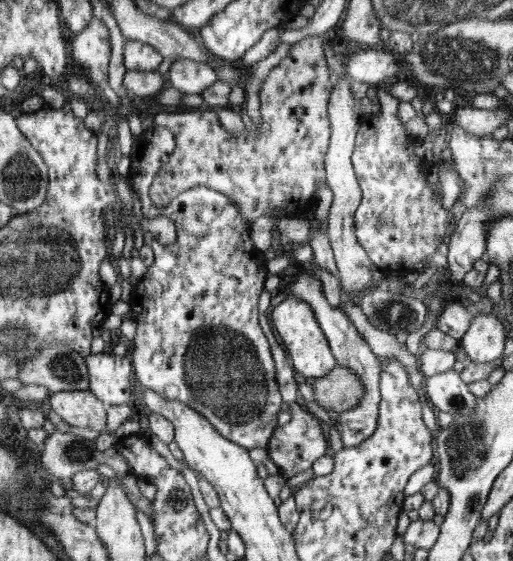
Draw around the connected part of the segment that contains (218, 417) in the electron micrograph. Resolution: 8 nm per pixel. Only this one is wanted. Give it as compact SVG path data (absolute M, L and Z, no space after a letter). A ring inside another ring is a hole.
M151 126L146 131L143 131L141 135L134 137L133 149L131 149L130 154L131 169L127 180L139 197L141 211L144 217L153 219L154 217L165 216L171 218L176 225L176 243L172 247L165 247L165 245L160 244L151 233L145 233L145 235L143 235L144 246L151 247L154 253L154 260L147 268L147 272L140 277L137 284L133 287L132 296L129 301L133 319L137 322L136 333L131 343L133 345L133 355L130 356L133 367L137 371L137 381L139 381L143 388L156 391L165 399L180 401L185 405L189 405L195 411L199 411L201 415L204 415L205 419L209 420L209 423L212 423L212 426L215 427L221 435L229 440L233 440L233 443L238 443L241 447L249 449L255 449L256 447L257 449L267 449L268 441L277 427L277 413L281 411L281 405L283 403L276 381L275 364L271 357L269 342L267 342L267 337L263 334L257 319L259 315L258 299L260 298L261 292L264 290L265 279L267 279L268 274L266 268L267 261L264 257L264 252L259 250L253 243L250 227L251 223L249 223L245 215L241 214L240 209L236 206L233 199L226 196L223 192L204 185L196 185L186 189L165 207L157 207L156 204L152 202L149 187L151 187L153 179L159 173L161 167L169 162L169 157L172 155L175 148L175 137L167 127Z

